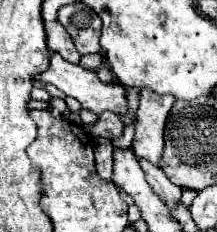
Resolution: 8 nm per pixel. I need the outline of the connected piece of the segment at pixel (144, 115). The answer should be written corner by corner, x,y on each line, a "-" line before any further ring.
140,89
138,121
134,125
136,137
132,143
136,157
144,157
158,165
164,149
164,127
174,101
174,97
160,97
150,89

